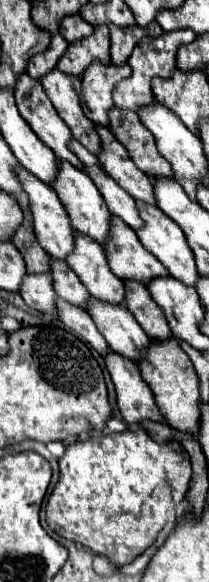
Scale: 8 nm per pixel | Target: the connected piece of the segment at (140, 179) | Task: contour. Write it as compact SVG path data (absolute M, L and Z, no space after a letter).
M97 126L97 132L103 138L103 152L99 154L99 162L103 164L105 172L135 200L157 204L151 178L131 162L125 146L105 126Z

